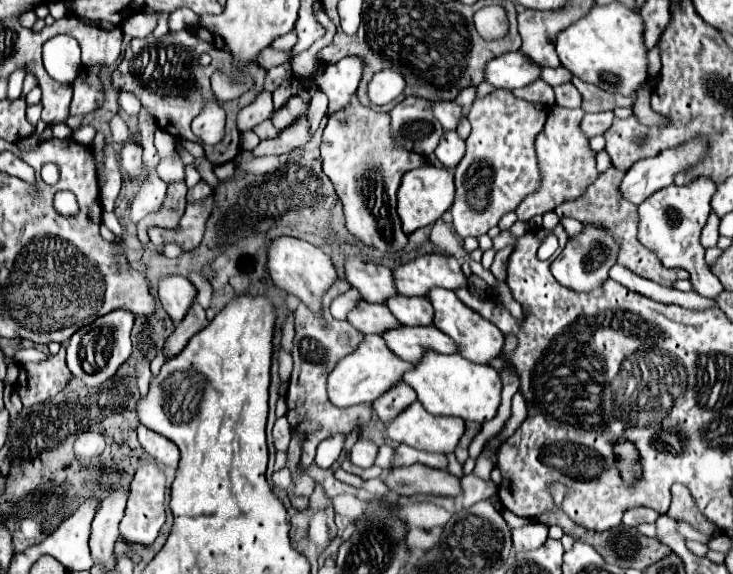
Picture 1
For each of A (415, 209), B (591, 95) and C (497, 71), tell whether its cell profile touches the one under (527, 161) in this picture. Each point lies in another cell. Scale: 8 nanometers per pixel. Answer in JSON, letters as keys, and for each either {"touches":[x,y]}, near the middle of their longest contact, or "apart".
{"A":{"touches":[454,189]},"B":"apart","C":{"touches":[504,89]}}

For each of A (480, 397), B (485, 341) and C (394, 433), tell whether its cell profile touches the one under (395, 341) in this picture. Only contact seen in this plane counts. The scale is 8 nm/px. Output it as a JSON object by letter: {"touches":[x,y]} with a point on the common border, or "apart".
{"A":{"touches":[434,350]},"B":{"touches":[447,335]},"C":"apart"}

